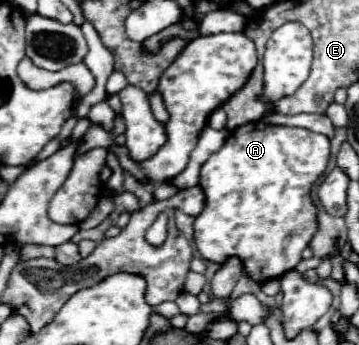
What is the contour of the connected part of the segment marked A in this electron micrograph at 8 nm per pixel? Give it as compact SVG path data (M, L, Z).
M254 121L234 129L222 149L214 153L200 171L200 187L206 195L206 207L194 221L194 239L200 255L216 263L222 263L226 255L238 255L244 259L246 273L258 283L280 277L294 269L302 259L304 247L310 243L316 231L316 209L310 201L308 189L326 171L328 159L328 137L302 127L280 127Z

